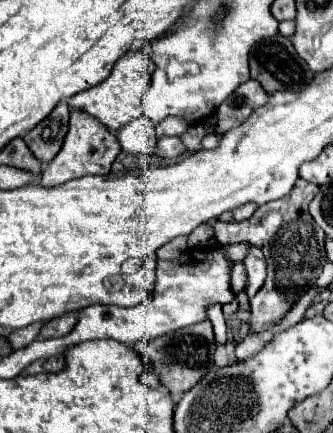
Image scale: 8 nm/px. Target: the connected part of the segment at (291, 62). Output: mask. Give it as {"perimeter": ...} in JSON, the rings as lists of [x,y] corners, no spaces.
{"perimeter":[[[276,34],[252,46],[250,76],[272,94],[276,90],[300,90],[312,80],[314,72],[296,54],[292,40]]]}

